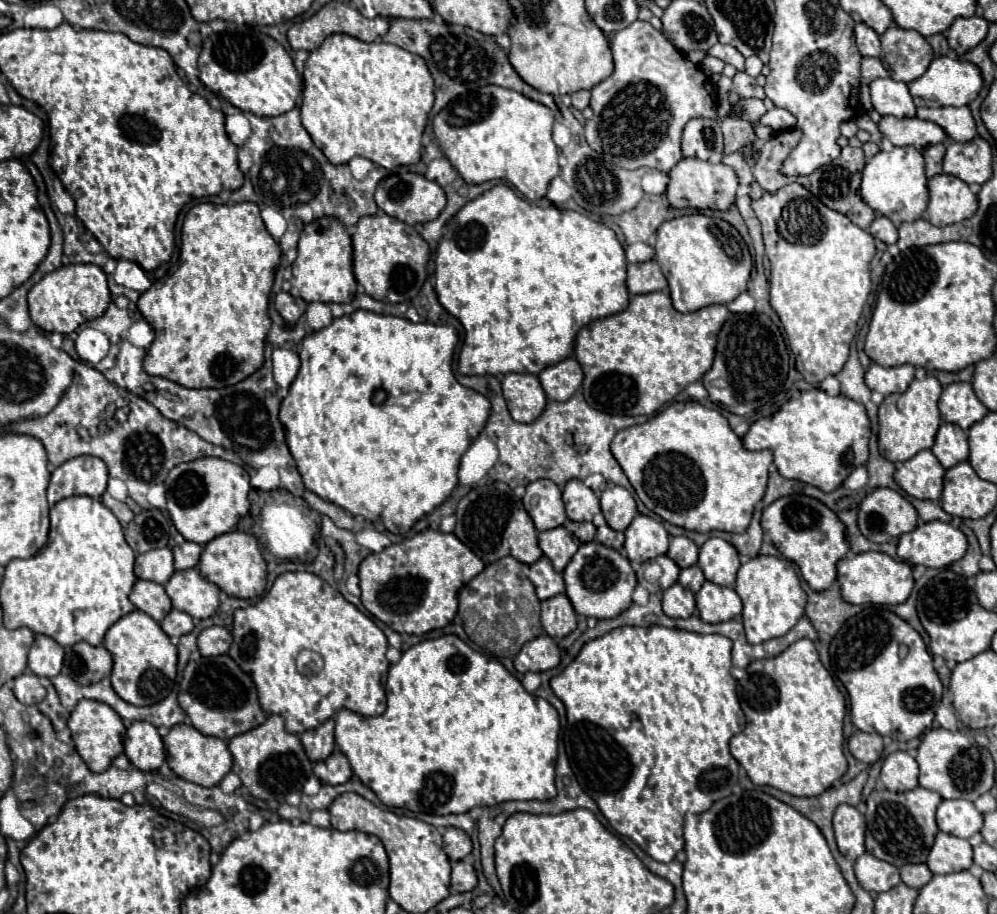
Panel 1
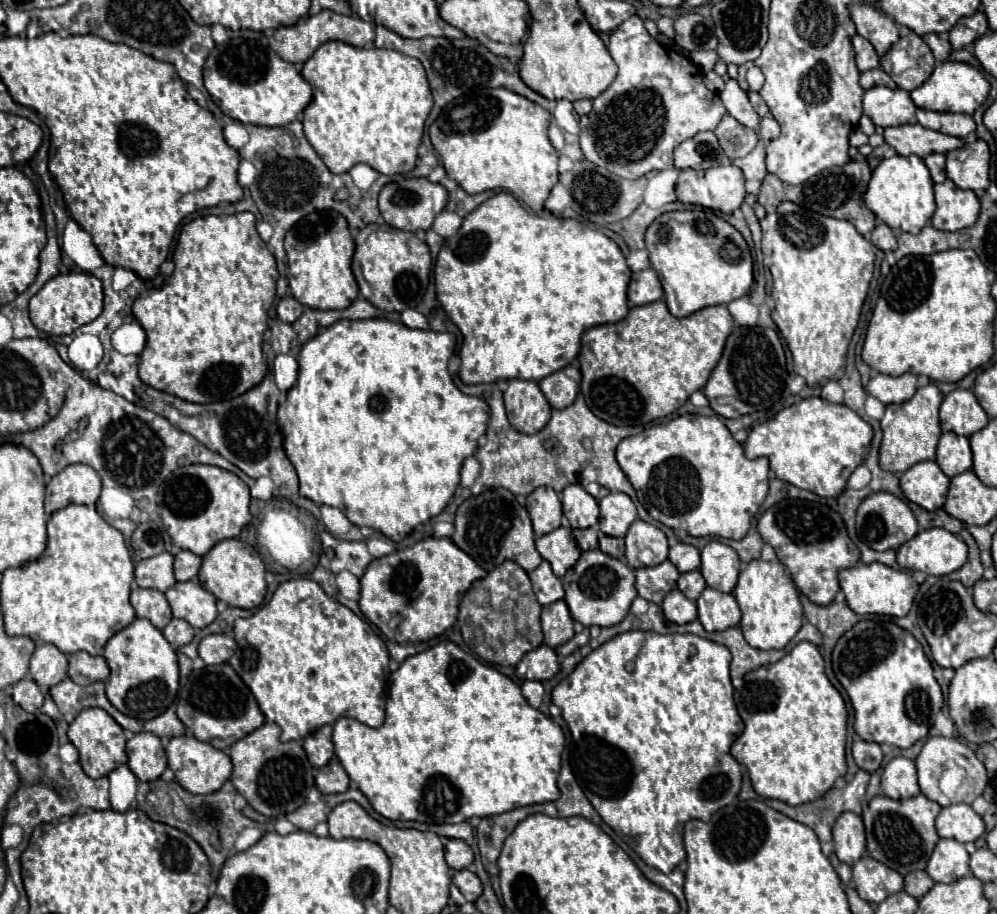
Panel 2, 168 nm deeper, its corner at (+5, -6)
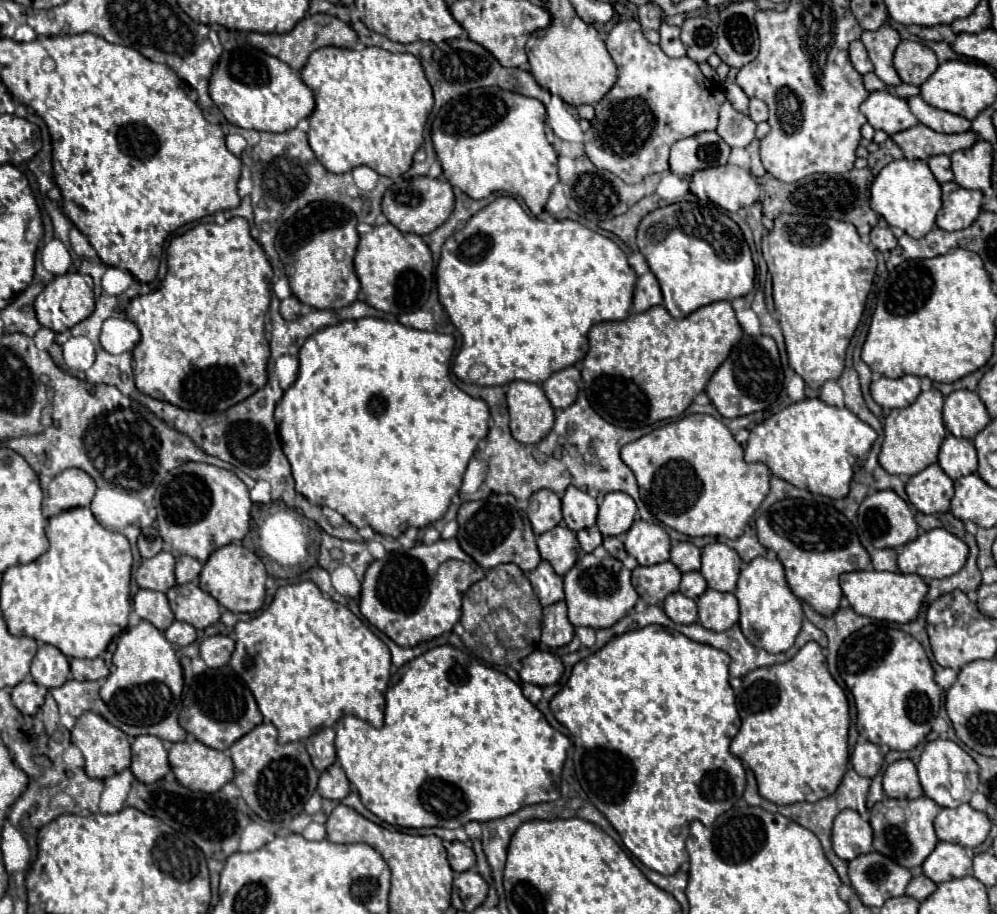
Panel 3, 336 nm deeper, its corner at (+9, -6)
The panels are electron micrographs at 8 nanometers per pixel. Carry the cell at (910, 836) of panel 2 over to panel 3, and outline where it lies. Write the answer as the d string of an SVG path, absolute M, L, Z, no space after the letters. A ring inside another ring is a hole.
M926 796L916 798L916 800L890 800L890 798L886 798L886 800L878 802L872 808L872 816L870 816L870 824L872 824L872 830L874 830L876 852L882 852L884 856L890 856L892 860L898 860L898 864L902 864L904 868L910 868L910 870L922 866L926 856L938 844L938 838L936 838L936 832L934 832L934 826L932 826L938 812L940 812L940 806ZM896 806L906 812L906 820L898 826L886 826L884 824L884 812L888 808L896 808Z

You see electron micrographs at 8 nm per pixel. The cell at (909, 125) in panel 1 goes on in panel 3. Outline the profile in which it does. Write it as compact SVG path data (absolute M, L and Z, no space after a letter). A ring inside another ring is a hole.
M918 124L914 128L908 128L904 132L898 132L892 136L892 140L904 150L904 156L908 160L928 160L938 154L954 154L958 150L970 148L978 134L968 130L962 134L938 134L932 128Z

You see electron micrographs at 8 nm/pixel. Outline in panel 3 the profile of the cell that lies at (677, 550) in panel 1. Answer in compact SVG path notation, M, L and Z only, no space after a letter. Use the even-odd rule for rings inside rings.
M678 542L672 546L670 562L678 566L680 572L700 570L700 548L696 548L692 542Z

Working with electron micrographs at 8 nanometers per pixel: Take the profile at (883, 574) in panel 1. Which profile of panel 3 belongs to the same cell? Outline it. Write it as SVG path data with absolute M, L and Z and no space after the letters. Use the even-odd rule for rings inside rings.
M858 570L842 574L840 586L850 606L860 616L898 622L898 624L916 620L924 596L928 594L928 584L918 574L896 574L896 572L876 572L876 570Z

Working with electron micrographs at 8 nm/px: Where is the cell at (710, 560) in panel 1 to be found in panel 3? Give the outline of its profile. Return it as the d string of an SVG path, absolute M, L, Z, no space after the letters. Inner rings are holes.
M722 542L710 543L702 548L700 572L710 588L718 592L734 592L740 572L740 556Z

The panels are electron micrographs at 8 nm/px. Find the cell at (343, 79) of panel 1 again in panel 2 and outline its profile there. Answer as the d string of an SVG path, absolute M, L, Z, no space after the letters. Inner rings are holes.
M324 42L302 68L304 80L312 86L312 102L302 112L304 134L324 164L334 174L348 172L360 190L370 188L376 174L404 174L414 170L424 122L432 110L432 94L424 66L402 52L380 48L354 48L344 42Z

